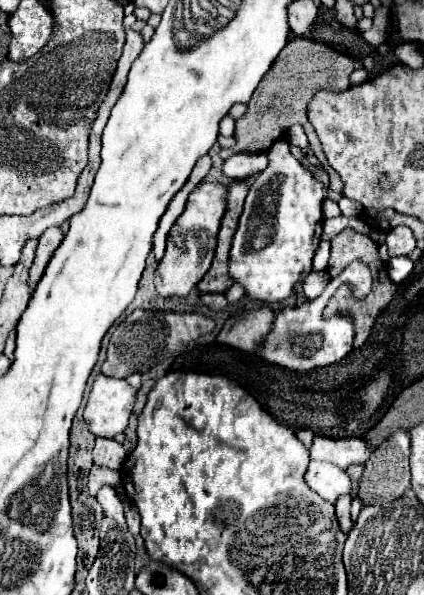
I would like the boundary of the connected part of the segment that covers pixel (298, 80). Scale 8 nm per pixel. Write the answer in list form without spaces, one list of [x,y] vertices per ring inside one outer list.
[[[312,38],[290,40],[284,46],[284,50],[276,56],[276,62],[266,72],[264,80],[258,84],[256,92],[252,94],[252,100],[248,104],[248,112],[236,120],[236,130],[234,130],[236,146],[222,148],[220,158],[230,158],[232,154],[242,152],[242,150],[262,150],[264,146],[270,146],[274,138],[280,138],[292,124],[302,124],[302,128],[310,140],[312,152],[322,162],[322,166],[326,166],[328,160],[322,152],[320,140],[318,140],[312,124],[308,122],[306,106],[318,90],[342,92],[346,88],[350,88],[350,74],[358,68],[362,68],[362,62],[330,50],[324,42],[318,42]]]

